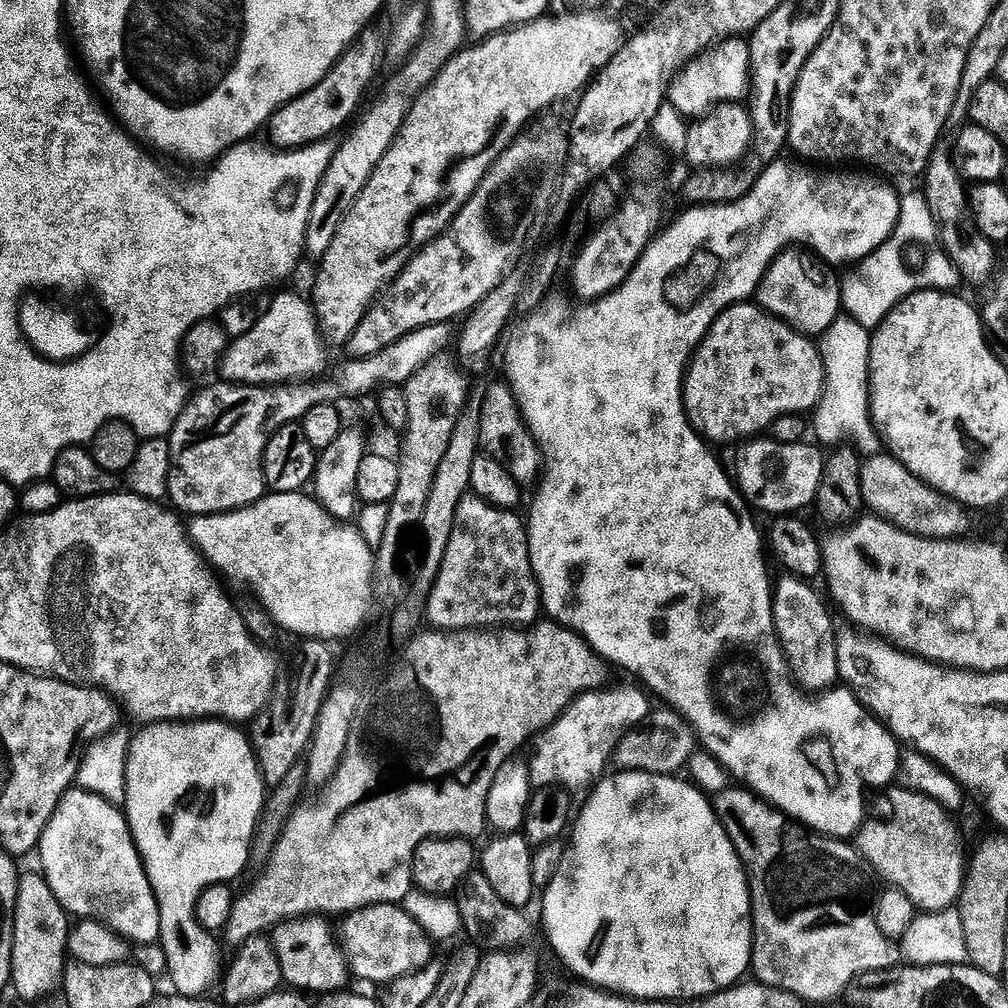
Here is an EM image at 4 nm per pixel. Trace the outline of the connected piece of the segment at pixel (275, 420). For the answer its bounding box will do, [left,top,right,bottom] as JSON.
[166,382,320,518]

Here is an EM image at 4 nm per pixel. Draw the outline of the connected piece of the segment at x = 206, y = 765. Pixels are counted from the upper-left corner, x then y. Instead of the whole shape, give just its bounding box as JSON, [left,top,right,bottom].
[122,718,266,998]

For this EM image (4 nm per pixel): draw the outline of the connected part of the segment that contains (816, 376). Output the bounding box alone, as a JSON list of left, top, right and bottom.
[684,302,824,445]

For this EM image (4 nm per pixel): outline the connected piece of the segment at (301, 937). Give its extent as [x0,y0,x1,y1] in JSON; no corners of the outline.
[270,918,350,994]

